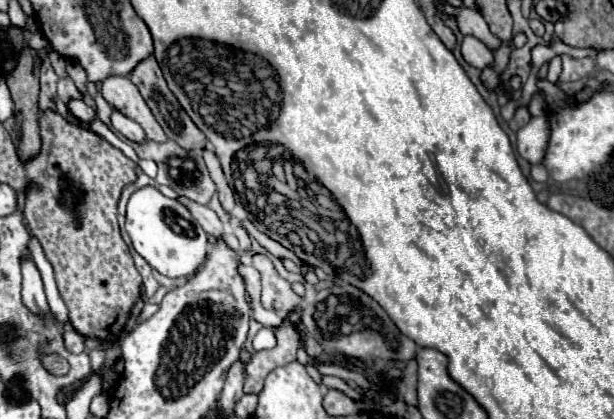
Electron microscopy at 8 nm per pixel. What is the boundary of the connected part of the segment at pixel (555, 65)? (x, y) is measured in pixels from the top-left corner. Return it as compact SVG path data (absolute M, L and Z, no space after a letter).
M554 56L554 58L550 60L550 68L548 68L548 76L546 76L546 80L548 80L548 82L552 82L552 84L556 84L556 82L558 82L560 72L562 72L560 56Z

